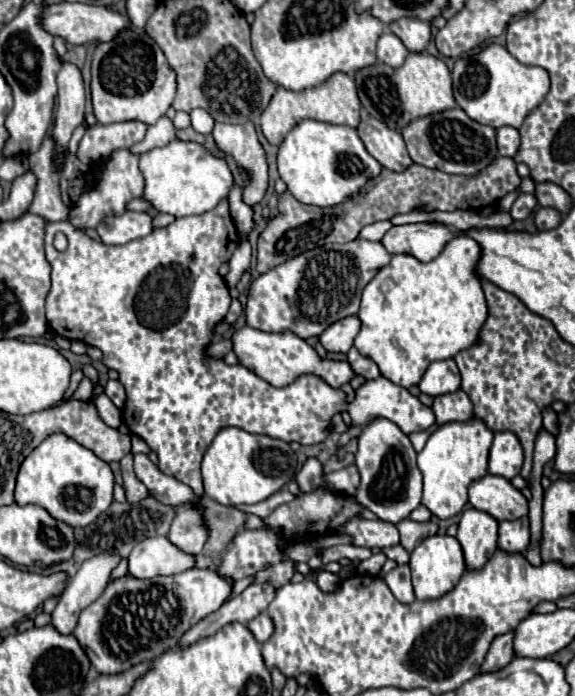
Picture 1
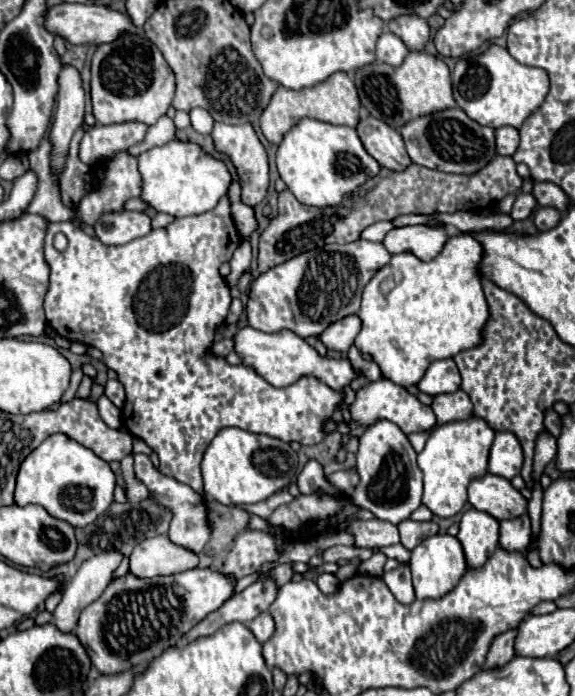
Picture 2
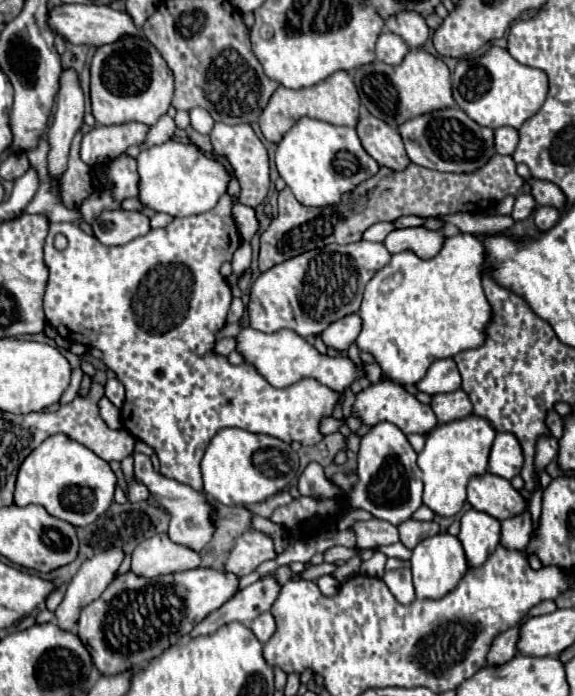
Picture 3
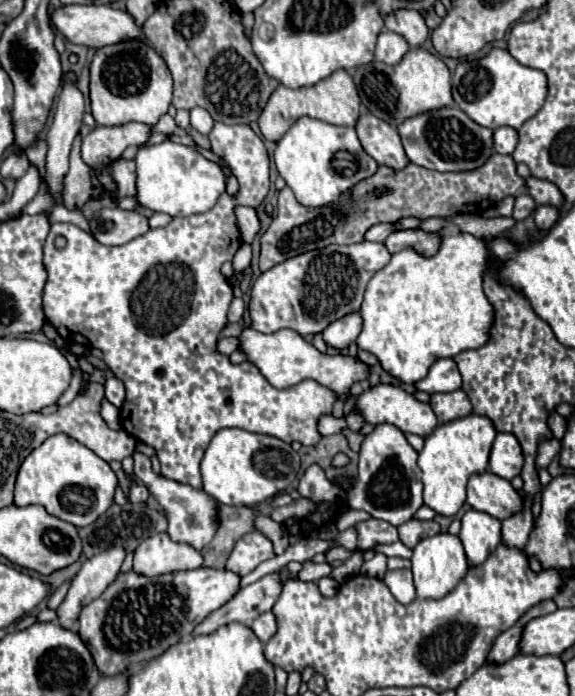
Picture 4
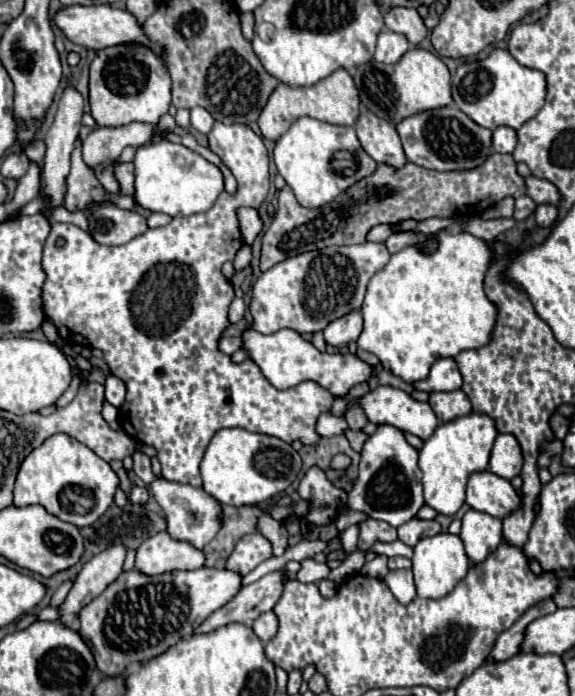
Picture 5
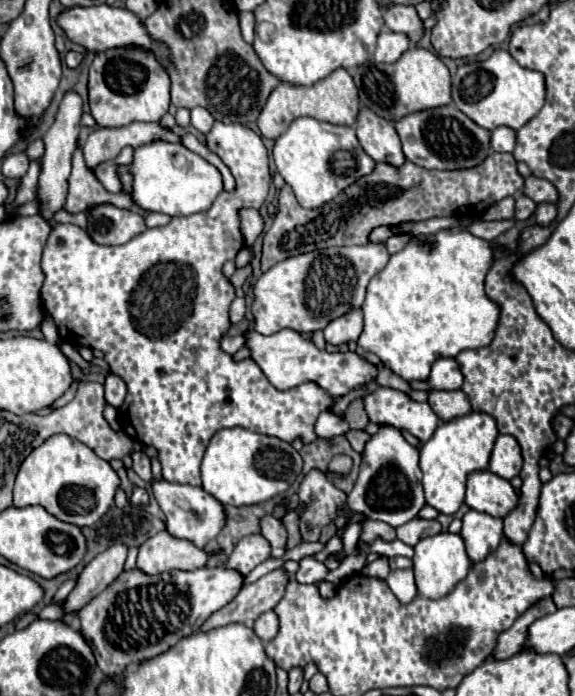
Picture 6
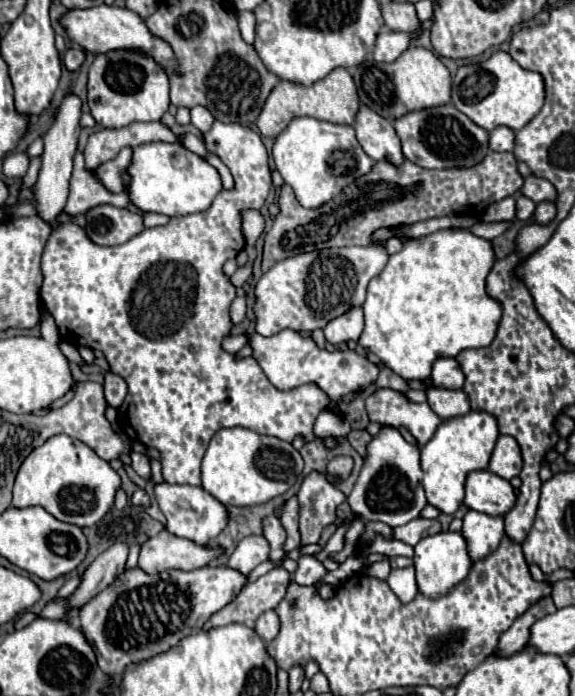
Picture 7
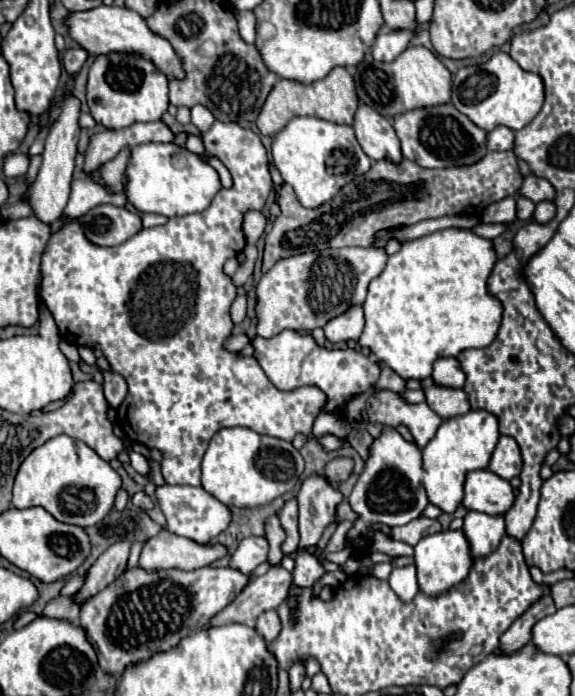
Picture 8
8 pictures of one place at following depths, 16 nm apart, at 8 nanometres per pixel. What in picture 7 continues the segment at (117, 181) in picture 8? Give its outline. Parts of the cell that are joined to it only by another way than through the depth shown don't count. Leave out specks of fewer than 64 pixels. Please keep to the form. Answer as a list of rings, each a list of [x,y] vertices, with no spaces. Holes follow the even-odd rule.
[[[124,148],[114,160],[108,160],[96,168],[98,178],[104,187],[112,193],[124,191],[122,166],[128,166],[132,160],[132,148]]]

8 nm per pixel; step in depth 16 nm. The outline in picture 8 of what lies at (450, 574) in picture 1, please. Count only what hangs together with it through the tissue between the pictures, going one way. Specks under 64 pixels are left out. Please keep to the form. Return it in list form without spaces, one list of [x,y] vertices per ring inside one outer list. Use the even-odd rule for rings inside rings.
[[[446,530],[446,532],[426,536],[414,546],[414,564],[416,564],[420,592],[428,596],[440,596],[446,594],[450,588],[454,588],[456,584],[460,584],[464,576],[468,576],[474,560],[470,556],[468,540],[462,534],[462,530]]]

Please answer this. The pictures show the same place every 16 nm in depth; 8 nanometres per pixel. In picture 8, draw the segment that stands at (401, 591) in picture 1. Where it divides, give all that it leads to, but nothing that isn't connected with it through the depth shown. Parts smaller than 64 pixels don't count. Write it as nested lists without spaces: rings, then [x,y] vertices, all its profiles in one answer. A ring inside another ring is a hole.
[[[414,564],[404,566],[404,568],[394,568],[390,578],[388,578],[388,584],[402,602],[410,602],[418,594],[418,582],[416,582]]]

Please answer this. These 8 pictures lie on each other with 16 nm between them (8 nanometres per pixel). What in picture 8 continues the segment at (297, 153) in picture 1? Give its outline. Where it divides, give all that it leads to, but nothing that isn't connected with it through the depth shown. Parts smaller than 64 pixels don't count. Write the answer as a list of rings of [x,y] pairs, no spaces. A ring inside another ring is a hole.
[[[314,116],[292,118],[288,126],[274,136],[272,158],[284,182],[294,188],[298,202],[306,208],[318,208],[332,200],[342,186],[366,174],[372,166],[372,158],[360,148],[352,126],[340,126]]]

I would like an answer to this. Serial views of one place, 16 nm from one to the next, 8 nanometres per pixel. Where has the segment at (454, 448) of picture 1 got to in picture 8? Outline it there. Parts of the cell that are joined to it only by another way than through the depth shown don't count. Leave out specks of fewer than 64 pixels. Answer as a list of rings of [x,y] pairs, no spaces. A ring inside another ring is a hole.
[[[470,410],[468,414],[444,420],[434,438],[422,448],[422,468],[426,472],[424,490],[428,502],[446,514],[452,514],[464,498],[466,474],[472,470],[484,470],[488,466],[498,438],[498,420],[490,412]]]

